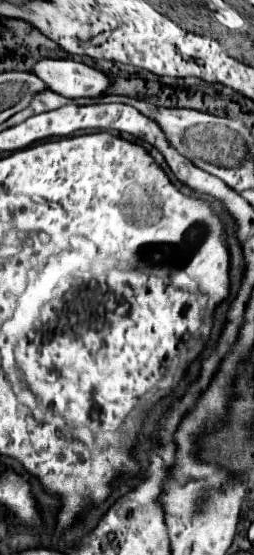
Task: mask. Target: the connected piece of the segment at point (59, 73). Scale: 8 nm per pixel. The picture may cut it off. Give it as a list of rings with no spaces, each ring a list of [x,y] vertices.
[[[43,59],[33,67],[33,73],[41,77],[51,91],[69,99],[93,99],[111,87],[109,75],[73,59]]]

